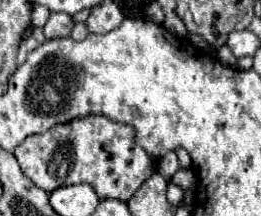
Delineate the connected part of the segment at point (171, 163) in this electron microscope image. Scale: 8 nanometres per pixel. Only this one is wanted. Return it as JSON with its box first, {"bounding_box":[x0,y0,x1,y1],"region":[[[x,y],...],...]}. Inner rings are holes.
{"bounding_box":[157,153,179,179],"region":[[[167,153],[165,157],[159,159],[157,171],[159,171],[165,179],[171,179],[177,169],[179,169],[179,161],[177,161],[177,155],[175,155],[175,153]]]}

